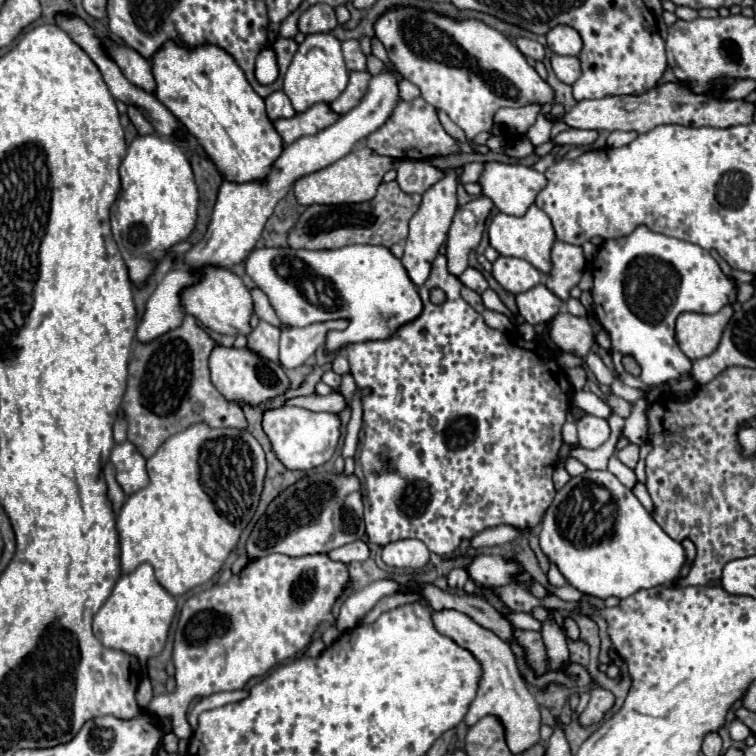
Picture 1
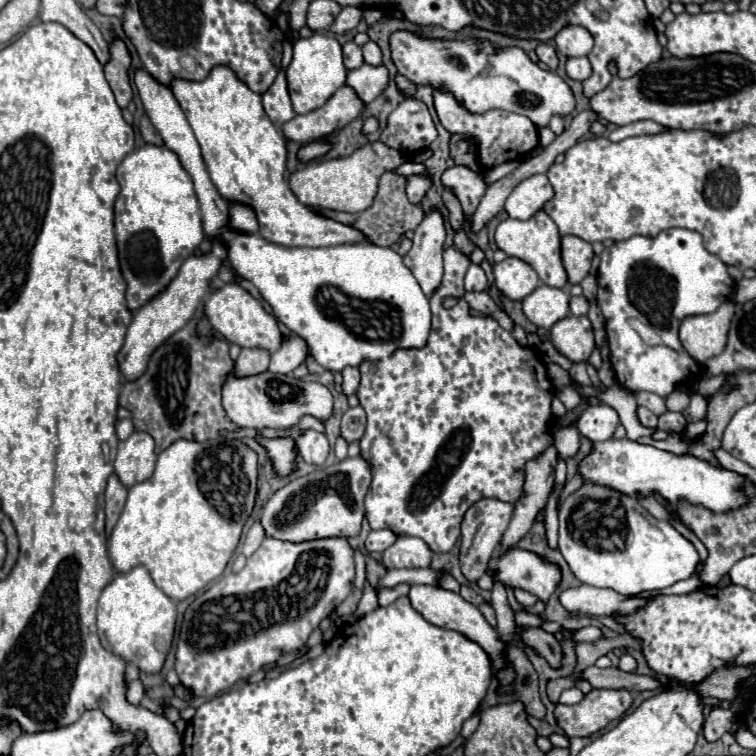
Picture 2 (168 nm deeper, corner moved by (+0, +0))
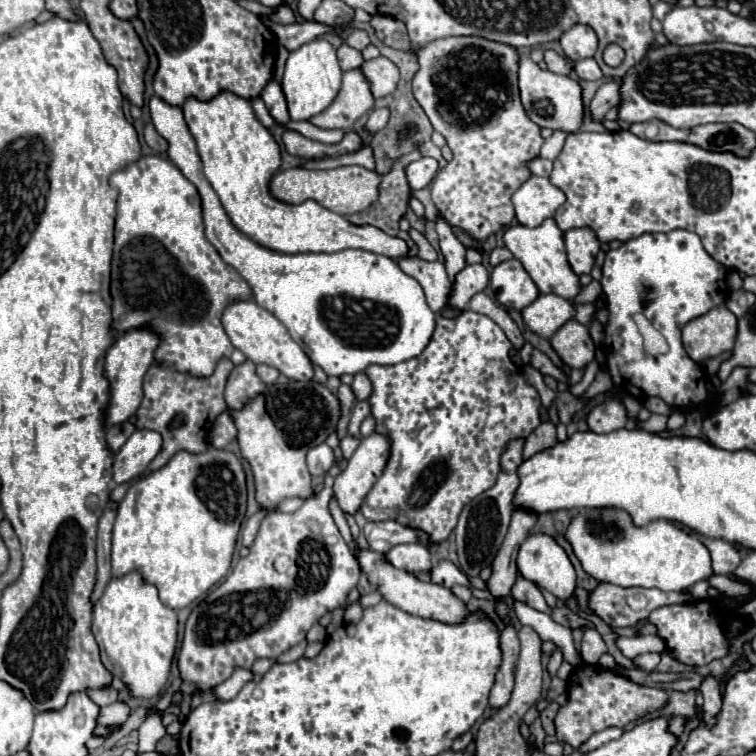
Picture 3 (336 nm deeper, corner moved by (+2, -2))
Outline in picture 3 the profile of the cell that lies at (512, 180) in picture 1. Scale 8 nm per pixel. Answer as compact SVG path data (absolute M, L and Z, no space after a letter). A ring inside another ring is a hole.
M530 176L512 196L516 220L530 228L540 226L544 218L552 218L564 200L564 192L542 176Z

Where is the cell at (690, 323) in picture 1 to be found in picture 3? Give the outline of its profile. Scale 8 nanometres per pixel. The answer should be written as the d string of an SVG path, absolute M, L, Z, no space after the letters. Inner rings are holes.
M716 306L682 328L682 342L688 356L702 364L708 358L732 350L736 338L736 316L726 306Z

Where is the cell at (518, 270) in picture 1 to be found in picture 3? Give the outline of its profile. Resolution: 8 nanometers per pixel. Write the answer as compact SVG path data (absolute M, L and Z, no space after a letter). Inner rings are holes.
M514 258L498 264L492 270L490 288L502 306L514 310L522 310L538 296L534 280L528 276L524 266Z

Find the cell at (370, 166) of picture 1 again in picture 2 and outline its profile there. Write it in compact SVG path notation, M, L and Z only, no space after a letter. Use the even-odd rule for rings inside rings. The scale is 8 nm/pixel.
M374 142L374 144L358 148L352 156L308 164L302 170L296 170L294 174L290 174L288 184L302 204L354 214L354 212L362 212L368 206L372 206L380 176L388 170L396 170L404 162L406 162L406 156L402 152L388 148L382 142Z

